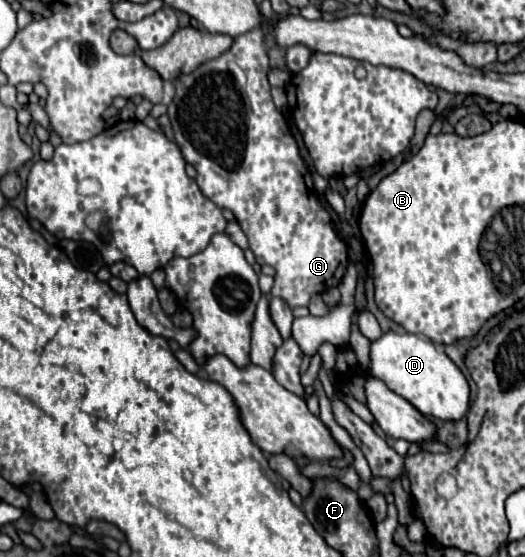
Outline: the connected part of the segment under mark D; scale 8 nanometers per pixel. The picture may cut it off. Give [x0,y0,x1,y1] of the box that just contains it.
[370,333,470,421]

